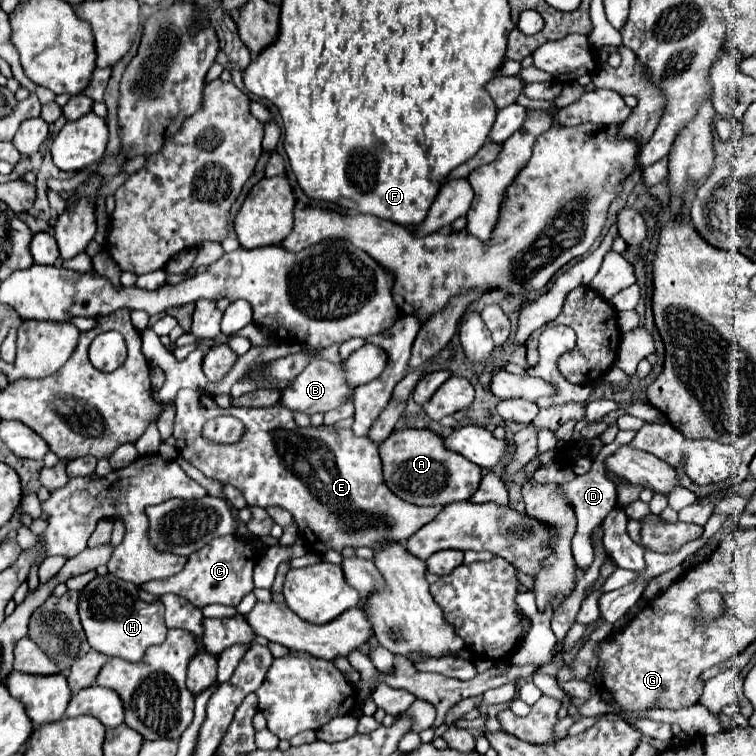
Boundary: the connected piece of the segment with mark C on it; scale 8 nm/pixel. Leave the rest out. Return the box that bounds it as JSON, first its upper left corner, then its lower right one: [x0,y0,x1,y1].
[141,534,255,608]

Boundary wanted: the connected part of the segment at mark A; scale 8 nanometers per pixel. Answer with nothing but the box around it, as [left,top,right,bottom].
[379,430,483,506]

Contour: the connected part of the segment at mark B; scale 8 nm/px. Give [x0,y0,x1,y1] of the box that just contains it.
[279,356,353,416]

